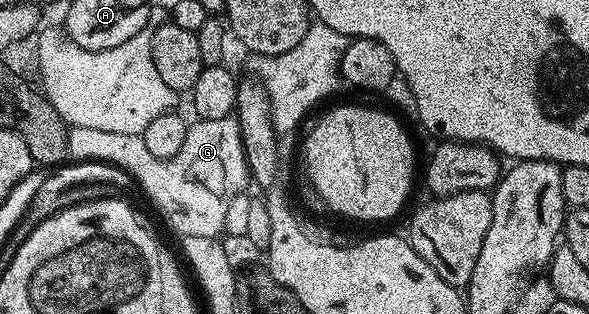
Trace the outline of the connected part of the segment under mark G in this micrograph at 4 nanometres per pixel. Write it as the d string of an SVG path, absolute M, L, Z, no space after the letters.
M223 118L222 120L214 120L214 121L206 121L204 119L199 119L195 121L194 124L191 123L188 127L187 135L185 136L184 144L177 153L177 155L173 158L172 161L160 160L158 157L152 156L148 148L146 148L146 144L143 141L141 135L134 134L122 134L122 133L114 133L114 132L98 132L97 129L82 129L80 127L75 127L71 129L66 136L66 148L67 151L73 154L73 159L76 160L97 160L97 161L105 161L109 165L114 165L123 170L126 174L129 175L131 179L136 180L142 186L143 190L148 194L149 198L162 210L166 212L166 218L171 226L171 228L178 232L177 235L179 237L184 236L206 236L215 238L218 235L223 233L224 224L225 224L225 216L226 212L228 212L228 206L230 206L231 200L235 198L238 193L241 193L241 190L245 187L243 186L245 180L248 180L248 169L246 163L246 155L244 155L244 148L242 144L242 138L240 134L240 125L233 118Z

